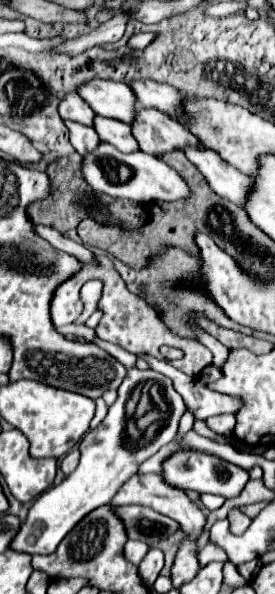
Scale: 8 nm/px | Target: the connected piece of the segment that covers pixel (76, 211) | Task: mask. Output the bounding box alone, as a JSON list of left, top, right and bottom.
[28,153,146,233]

